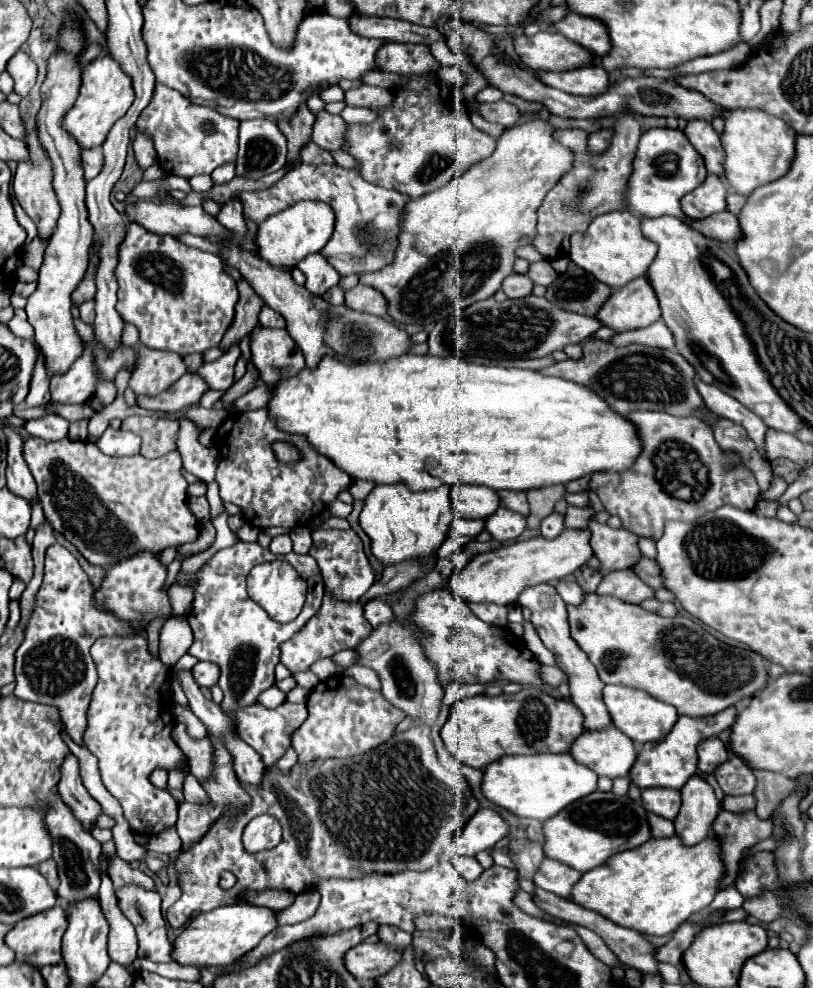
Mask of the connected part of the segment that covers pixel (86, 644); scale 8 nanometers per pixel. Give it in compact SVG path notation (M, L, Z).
M54 543L46 549L44 581L36 595L34 615L26 629L26 639L16 651L16 689L14 695L26 701L38 701L60 707L66 733L72 741L84 747L84 731L88 727L86 711L92 691L98 683L98 673L88 653L90 645L102 635L136 635L128 621L114 617L108 609L96 605L94 587L76 561L62 545Z

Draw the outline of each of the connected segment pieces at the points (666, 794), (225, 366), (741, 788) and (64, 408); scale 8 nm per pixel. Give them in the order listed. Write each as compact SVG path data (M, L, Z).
M662 787L644 789L642 803L644 803L644 809L650 813L656 813L666 819L676 819L678 809L680 809L680 791L662 789Z
M236 343L220 359L216 359L212 363L204 363L198 369L198 375L202 375L202 379L210 385L210 389L226 391L234 383L234 365L232 365L232 359L238 359L238 357L240 357L240 347Z
M730 757L714 769L714 777L726 795L748 795L756 787L754 775L738 759Z
M52 403L52 405L54 405L54 411L58 415L62 415L64 419L68 419L70 423L76 423L80 419L90 419L94 415L94 411L88 403L84 403L84 405L58 405L58 403Z

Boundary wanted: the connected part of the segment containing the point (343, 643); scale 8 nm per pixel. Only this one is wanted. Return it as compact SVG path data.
M324 593L322 607L318 613L286 643L280 647L280 663L290 671L290 673L300 673L308 671L312 663L324 657L332 657L338 651L344 649L356 649L368 635L372 627L364 617L364 607L354 601L340 601L332 593Z

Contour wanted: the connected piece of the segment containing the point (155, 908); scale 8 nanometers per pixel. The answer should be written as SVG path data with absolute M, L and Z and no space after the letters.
M138 887L116 891L122 913L136 929L138 957L156 963L172 963L172 943L166 937L166 921L160 911L160 895Z

